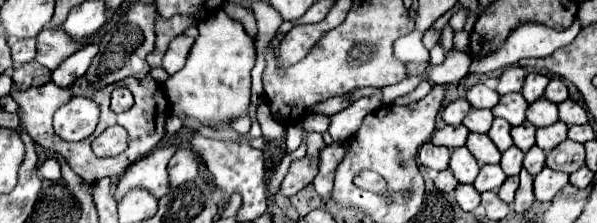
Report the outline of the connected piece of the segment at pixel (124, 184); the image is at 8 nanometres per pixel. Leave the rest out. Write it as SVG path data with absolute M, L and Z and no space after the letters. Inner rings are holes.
M164 146L154 150L150 156L140 158L138 162L132 164L116 184L114 200L120 202L124 192L132 188L144 188L152 192L152 196L162 198L170 188L168 188L168 162L174 156L176 148L174 146Z

